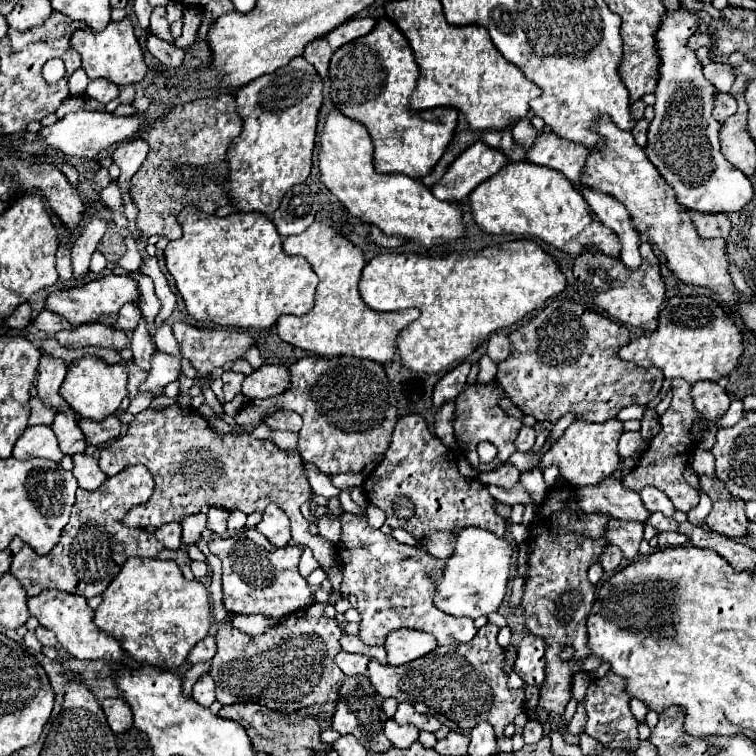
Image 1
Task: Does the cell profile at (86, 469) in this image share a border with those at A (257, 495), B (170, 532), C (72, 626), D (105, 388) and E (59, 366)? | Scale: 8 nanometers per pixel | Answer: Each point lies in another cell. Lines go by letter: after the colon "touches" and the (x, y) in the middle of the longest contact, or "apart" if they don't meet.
A: touches (102, 469)
B: apart
C: apart
D: apart
E: apart

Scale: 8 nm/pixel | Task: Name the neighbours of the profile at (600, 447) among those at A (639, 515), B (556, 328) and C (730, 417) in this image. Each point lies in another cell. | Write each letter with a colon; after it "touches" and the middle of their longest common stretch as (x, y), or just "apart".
A: touches (593, 484)
B: touches (596, 421)
C: apart

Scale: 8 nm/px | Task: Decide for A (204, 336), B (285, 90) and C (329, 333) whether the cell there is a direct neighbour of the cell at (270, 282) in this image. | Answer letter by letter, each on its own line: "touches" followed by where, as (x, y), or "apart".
A: touches (220, 326)
B: touches (256, 211)
C: touches (312, 271)

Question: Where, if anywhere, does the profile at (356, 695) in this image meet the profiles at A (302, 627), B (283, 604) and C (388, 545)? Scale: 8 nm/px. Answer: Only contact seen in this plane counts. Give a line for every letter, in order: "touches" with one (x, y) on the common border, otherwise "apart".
A: touches (339, 688)
B: apart
C: apart

